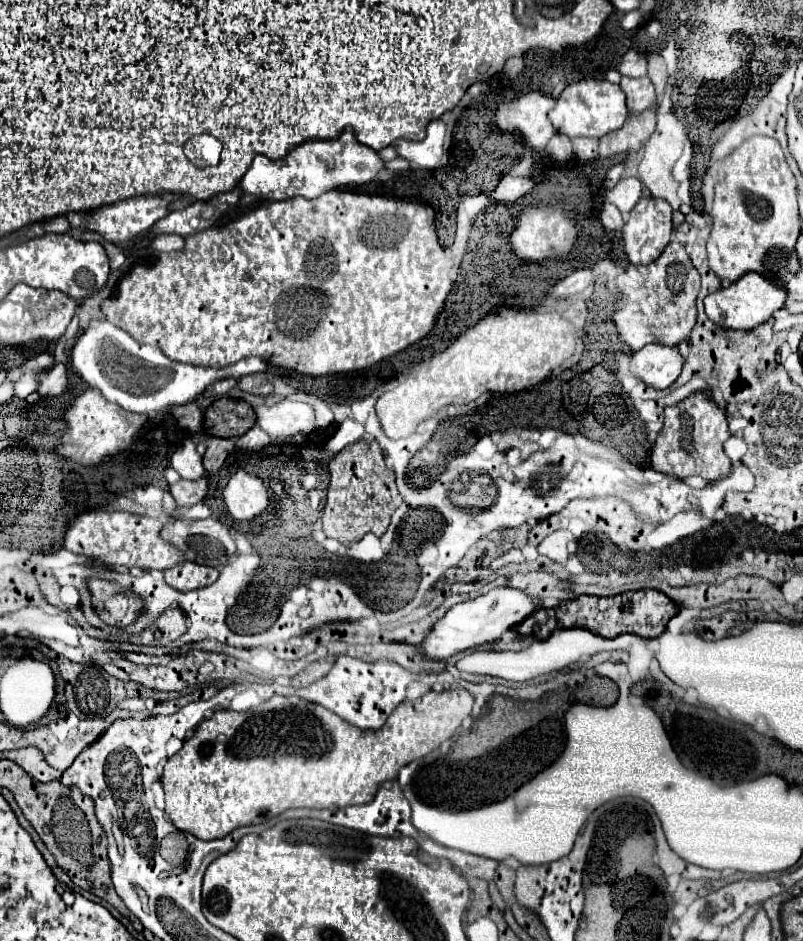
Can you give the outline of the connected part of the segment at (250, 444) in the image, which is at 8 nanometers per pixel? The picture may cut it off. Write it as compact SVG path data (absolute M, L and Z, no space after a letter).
M252 427L246 435L238 437L236 447L240 447L240 449L250 449L250 451L258 451L258 449L270 445L270 443L274 443L274 439L270 439L270 435L266 435L260 427Z

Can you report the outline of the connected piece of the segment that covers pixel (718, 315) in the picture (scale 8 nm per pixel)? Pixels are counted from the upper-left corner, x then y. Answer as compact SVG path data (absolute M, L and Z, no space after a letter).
M746 273L730 287L710 293L704 299L704 313L710 317L710 321L714 321L716 325L722 325L722 329L750 331L750 329L766 323L774 311L782 309L784 299L786 299L786 291L782 287L764 279L758 273Z

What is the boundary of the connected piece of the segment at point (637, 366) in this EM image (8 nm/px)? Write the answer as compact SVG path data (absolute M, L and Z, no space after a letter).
M646 345L632 355L630 369L646 385L654 389L668 389L680 375L684 367L684 357L678 347L666 345Z

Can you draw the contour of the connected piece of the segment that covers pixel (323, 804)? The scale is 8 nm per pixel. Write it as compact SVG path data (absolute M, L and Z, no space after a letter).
M466 689L444 693L430 691L414 707L412 701L402 701L382 729L366 733L326 707L300 697L272 697L246 713L216 711L196 727L194 735L184 741L184 747L164 765L162 787L166 793L166 815L178 831L210 841L222 839L238 827L276 817L292 807L344 809L348 805L370 803L378 787L384 781L396 779L404 765L422 759L448 741L462 719L472 713L472 705L474 699Z

